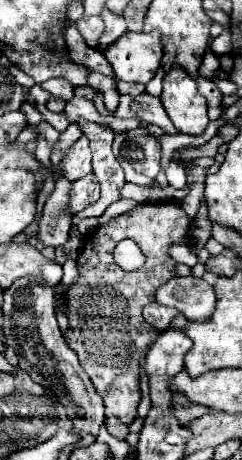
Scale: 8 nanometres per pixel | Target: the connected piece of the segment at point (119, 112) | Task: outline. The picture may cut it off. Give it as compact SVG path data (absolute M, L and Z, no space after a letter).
M142 94L142 96L122 96L120 98L120 106L116 108L114 116L118 118L140 118L140 120L148 120L156 126L160 126L166 134L176 134L170 118L166 116L160 98L154 98L150 94Z

